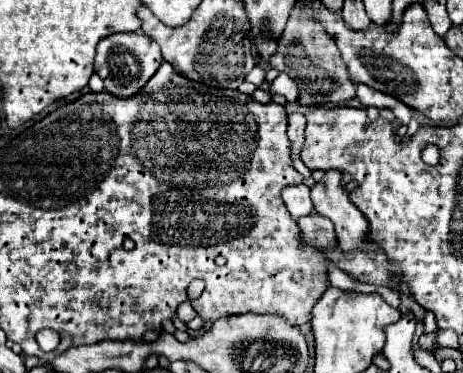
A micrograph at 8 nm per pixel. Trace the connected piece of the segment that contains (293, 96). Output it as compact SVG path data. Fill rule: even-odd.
M280 72L280 76L270 84L270 88L272 88L272 92L286 96L286 100L290 104L294 104L298 100L298 86L294 86L294 80L286 72Z

